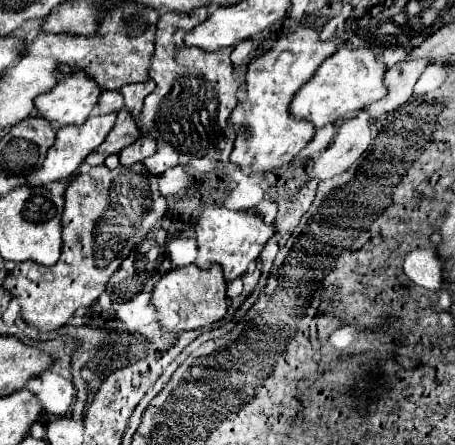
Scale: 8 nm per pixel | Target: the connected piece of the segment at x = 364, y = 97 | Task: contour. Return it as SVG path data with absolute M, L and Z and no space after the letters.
M343 45L337 49L337 53L325 59L313 79L297 91L291 103L291 115L297 119L309 119L315 123L317 129L321 129L327 123L351 115L353 111L365 109L367 105L387 95L387 89L383 89L385 69L387 65L375 55L375 51L351 49L351 45Z

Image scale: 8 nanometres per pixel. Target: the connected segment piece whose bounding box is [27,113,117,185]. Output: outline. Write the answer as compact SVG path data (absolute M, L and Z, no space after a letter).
M107 113L107 115L93 115L83 125L67 125L67 127L61 127L57 131L57 141L49 149L47 159L43 161L41 169L37 169L33 175L29 175L27 181L31 185L47 185L51 181L61 181L61 179L71 177L77 171L77 167L87 159L87 155L93 153L105 141L105 137L113 129L115 121L117 121L117 113Z

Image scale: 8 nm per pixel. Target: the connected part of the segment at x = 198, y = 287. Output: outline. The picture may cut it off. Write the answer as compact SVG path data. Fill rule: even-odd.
M187 265L183 269L175 267L167 275L159 279L153 289L151 303L159 311L159 323L165 331L183 331L195 327L207 327L227 315L229 297L227 297L227 281L223 277L221 265L213 265L211 269L199 269L197 265Z

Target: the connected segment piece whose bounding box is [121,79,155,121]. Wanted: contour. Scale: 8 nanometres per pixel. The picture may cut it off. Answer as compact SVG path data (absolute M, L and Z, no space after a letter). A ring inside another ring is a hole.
M149 79L145 83L125 85L125 89L121 89L121 95L125 97L125 107L129 109L129 113L135 121L139 119L139 113L141 113L141 107L143 107L143 97L147 97L153 87L155 87L155 83Z

